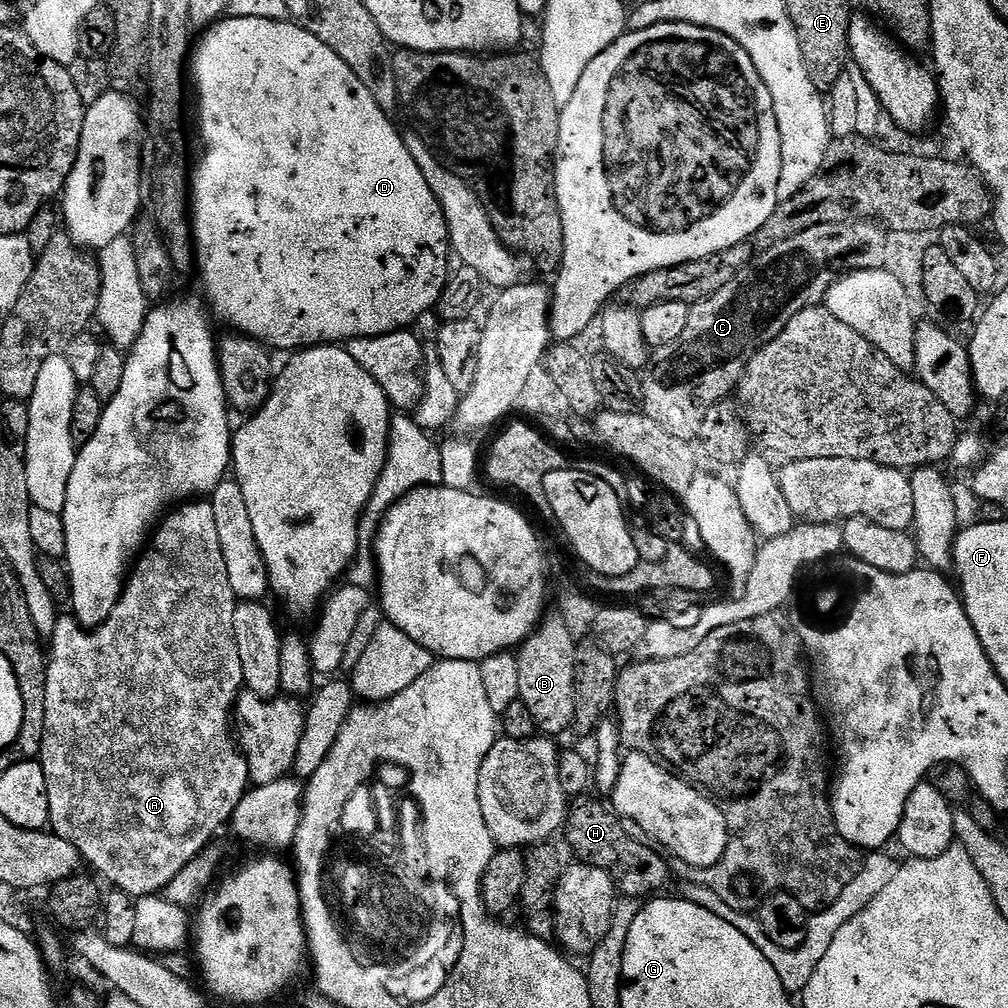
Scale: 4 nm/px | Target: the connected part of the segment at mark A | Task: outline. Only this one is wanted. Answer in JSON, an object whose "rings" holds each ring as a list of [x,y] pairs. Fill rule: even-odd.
{"rings":[[[188,502],[163,517],[146,551],[135,561],[120,601],[105,624],[89,630],[71,615],[65,614],[57,619],[56,629],[50,637],[50,651],[46,656],[46,726],[38,757],[46,774],[49,827],[55,835],[80,851],[83,861],[92,866],[93,873],[101,872],[112,883],[113,889],[135,899],[163,893],[168,884],[178,878],[180,871],[215,841],[212,839],[216,831],[231,821],[238,802],[242,802],[250,787],[248,763],[234,735],[236,697],[244,688],[242,658],[238,654],[238,642],[234,642],[237,603],[234,590],[230,590],[230,574],[226,574],[226,558],[222,558],[222,542],[218,542],[218,522],[212,505],[208,502]]]}

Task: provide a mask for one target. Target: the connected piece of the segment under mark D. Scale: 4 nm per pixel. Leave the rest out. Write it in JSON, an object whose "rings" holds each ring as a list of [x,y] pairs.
{"rings":[[[232,14],[211,25],[201,36],[204,37],[201,40],[199,37],[198,43],[190,56],[190,80],[191,83],[192,80],[196,83],[196,116],[200,119],[200,140],[204,143],[204,157],[197,162],[196,168],[194,164],[194,171],[190,176],[190,219],[191,231],[194,237],[194,264],[195,267],[200,267],[200,280],[204,283],[204,292],[208,295],[208,300],[212,303],[212,308],[216,311],[217,316],[232,327],[229,329],[251,336],[252,339],[259,340],[261,344],[269,349],[292,348],[291,350],[303,350],[305,348],[315,348],[322,344],[340,346],[349,340],[398,332],[412,326],[412,323],[419,316],[426,315],[428,311],[431,313],[435,309],[437,302],[439,302],[440,295],[448,284],[450,277],[450,267],[448,268],[448,258],[450,260],[448,223],[434,190],[430,190],[430,182],[426,182],[418,162],[414,162],[402,132],[399,132],[392,125],[392,120],[388,117],[391,115],[382,106],[378,106],[374,94],[370,94],[370,90],[366,90],[366,86],[362,86],[358,74],[354,74],[354,70],[350,70],[350,66],[346,66],[346,62],[342,62],[342,58],[338,58],[338,54],[334,54],[334,50],[330,46],[326,46],[326,42],[322,42],[317,36],[300,27],[299,24],[289,22],[287,19],[267,20],[258,17],[238,17]]]}

